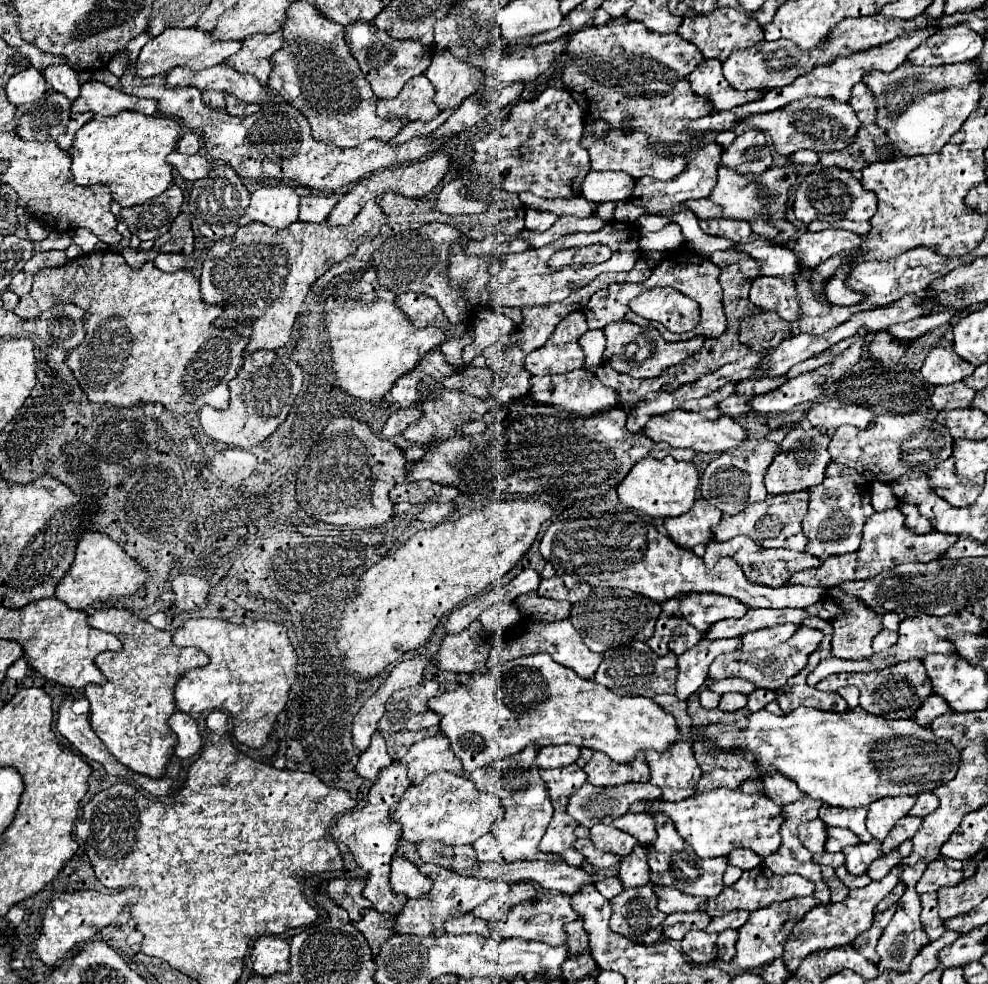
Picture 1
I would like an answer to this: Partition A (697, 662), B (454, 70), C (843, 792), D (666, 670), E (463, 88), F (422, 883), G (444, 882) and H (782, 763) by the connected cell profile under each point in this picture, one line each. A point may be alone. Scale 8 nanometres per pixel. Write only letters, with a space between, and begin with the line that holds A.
A
B E
C H
D
F
G

